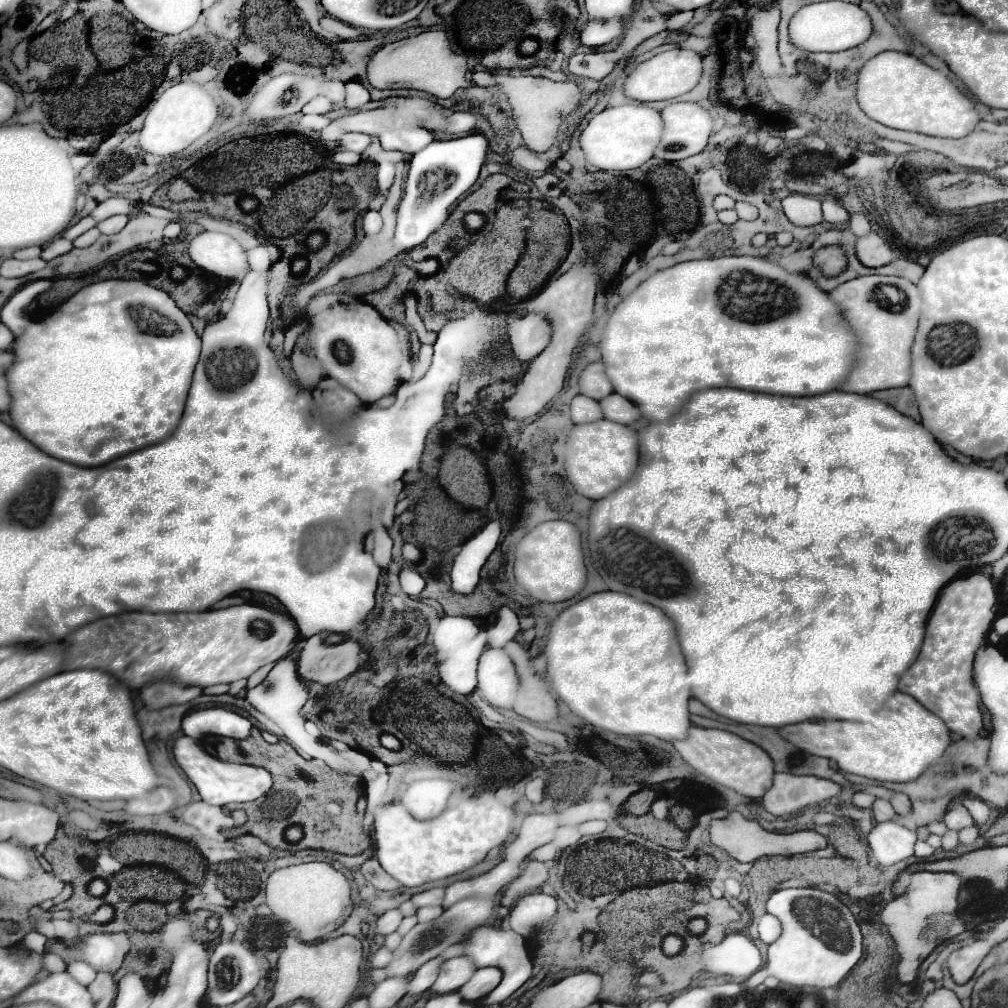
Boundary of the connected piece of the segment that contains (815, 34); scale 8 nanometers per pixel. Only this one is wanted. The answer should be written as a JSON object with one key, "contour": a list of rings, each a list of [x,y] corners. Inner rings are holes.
{"contour":[[[824,1],[798,9],[790,19],[788,33],[792,45],[804,51],[844,51],[864,43],[872,33],[872,23],[870,17],[854,3]]]}

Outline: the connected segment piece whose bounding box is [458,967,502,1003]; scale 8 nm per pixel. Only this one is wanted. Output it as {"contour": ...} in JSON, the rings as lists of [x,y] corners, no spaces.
{"contour":[[[486,967],[486,969],[476,969],[476,973],[470,977],[470,981],[466,981],[462,987],[460,987],[460,995],[464,1001],[480,1001],[484,999],[498,983],[500,983],[500,969],[496,967]]]}

